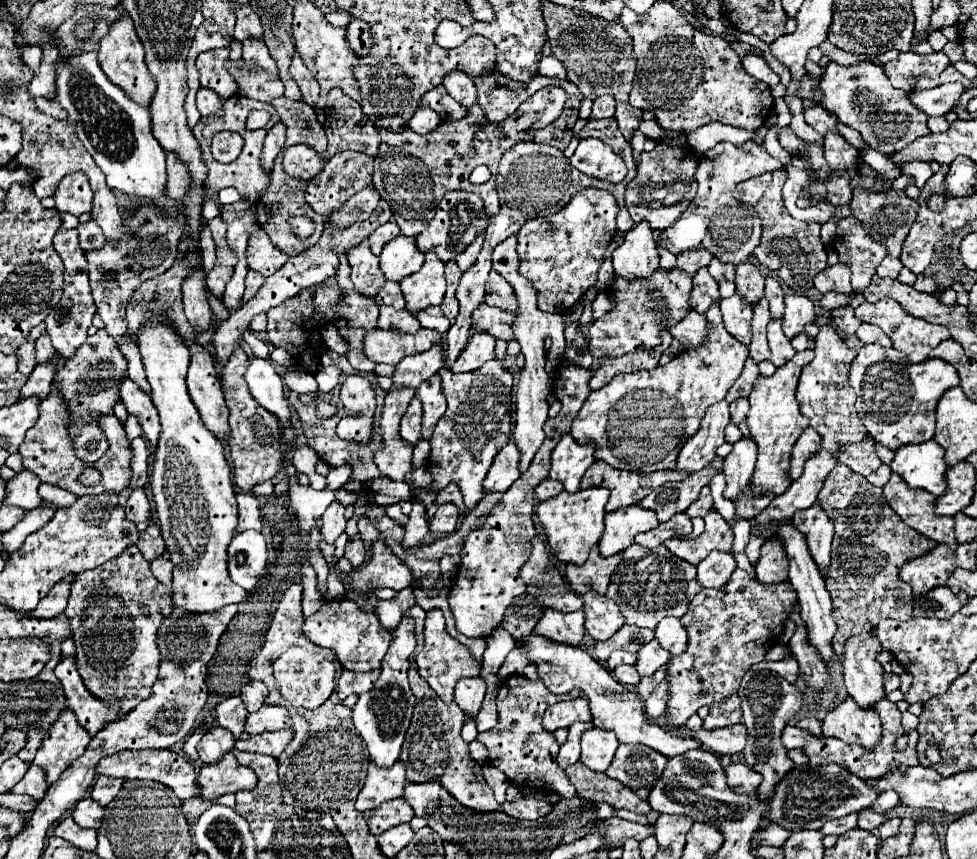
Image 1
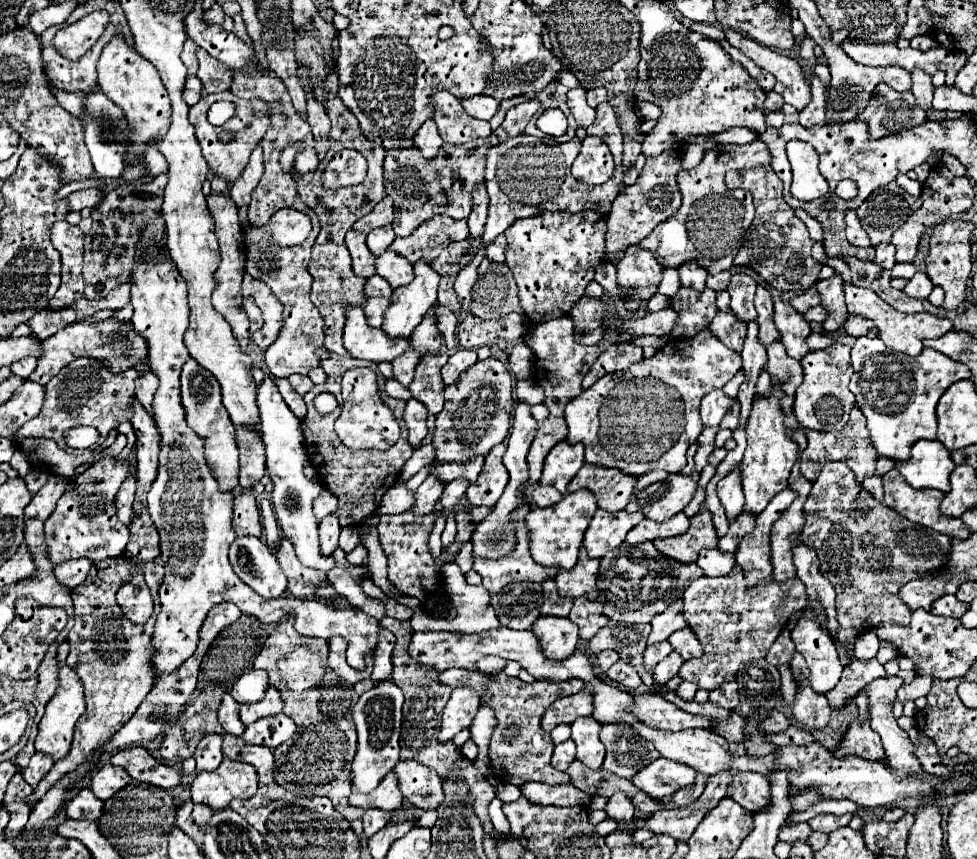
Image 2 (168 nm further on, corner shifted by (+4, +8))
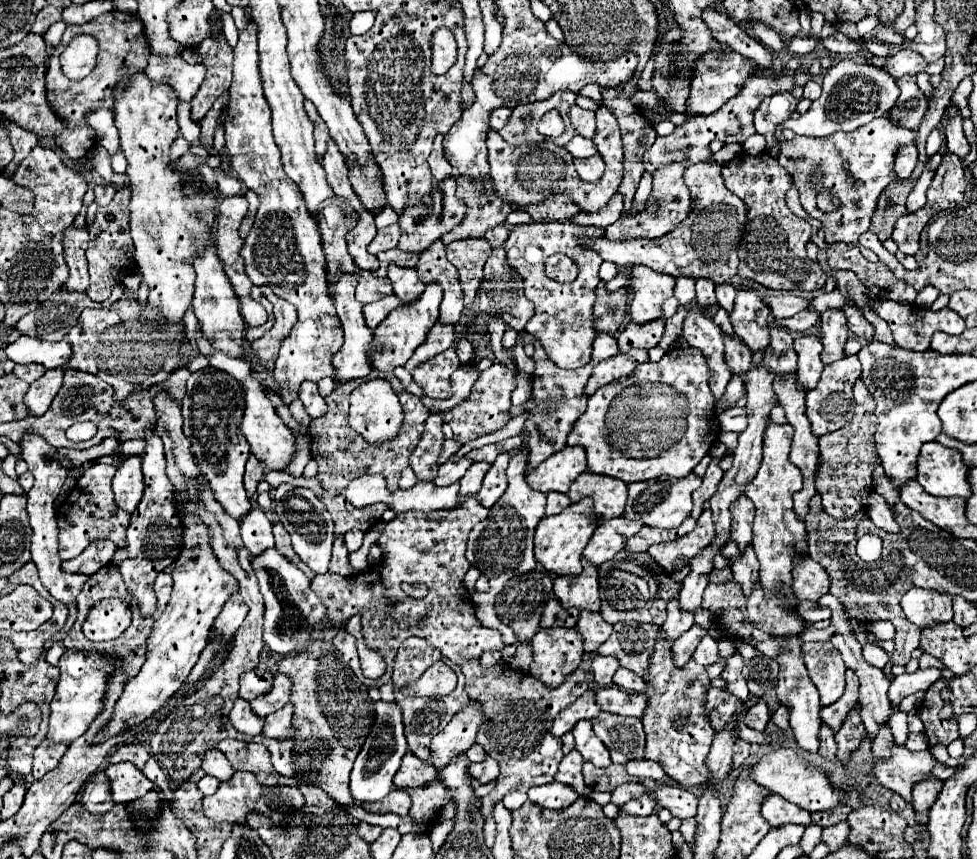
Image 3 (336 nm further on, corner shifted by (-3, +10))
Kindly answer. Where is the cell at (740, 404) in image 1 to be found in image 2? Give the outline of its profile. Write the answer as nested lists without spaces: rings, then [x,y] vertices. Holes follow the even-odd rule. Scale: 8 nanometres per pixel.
[[[738,403],[724,415],[724,419],[722,419],[722,423],[720,423],[720,429],[730,429],[730,431],[734,431],[736,427],[738,427],[738,419],[740,419],[740,407],[738,407]]]

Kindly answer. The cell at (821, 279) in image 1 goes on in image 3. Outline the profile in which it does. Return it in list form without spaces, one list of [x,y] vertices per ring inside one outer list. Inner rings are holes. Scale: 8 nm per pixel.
[[[827,309],[821,315],[821,341],[823,341],[823,363],[833,363],[843,357],[843,345],[849,337],[847,317],[843,309]]]

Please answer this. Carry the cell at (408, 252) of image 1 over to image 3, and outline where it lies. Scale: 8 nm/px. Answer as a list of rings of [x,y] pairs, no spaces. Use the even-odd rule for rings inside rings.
[[[389,265],[387,277],[393,283],[395,295],[401,299],[401,303],[411,303],[415,301],[421,291],[425,289],[425,283],[417,277],[417,271],[411,267],[399,267],[399,265]]]

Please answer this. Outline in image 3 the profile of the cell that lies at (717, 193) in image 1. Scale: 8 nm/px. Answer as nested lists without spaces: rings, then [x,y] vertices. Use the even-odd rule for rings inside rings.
[[[697,163],[685,169],[685,185],[691,191],[693,209],[681,225],[677,225],[667,237],[657,241],[637,239],[637,241],[609,241],[595,239],[585,241],[587,247],[595,249],[605,261],[613,261],[621,269],[629,269],[635,263],[647,265],[657,273],[667,273],[673,277],[707,277],[715,283],[729,283],[739,267],[737,249],[747,223],[749,207],[725,187],[721,177],[721,165],[717,163]]]

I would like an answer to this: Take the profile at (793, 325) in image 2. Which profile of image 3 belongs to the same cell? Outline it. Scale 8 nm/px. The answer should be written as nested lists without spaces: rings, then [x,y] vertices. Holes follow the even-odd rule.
[[[799,335],[793,343],[799,361],[797,361],[797,379],[805,389],[813,389],[819,381],[823,361],[821,361],[821,351],[823,345],[819,337],[815,335]]]

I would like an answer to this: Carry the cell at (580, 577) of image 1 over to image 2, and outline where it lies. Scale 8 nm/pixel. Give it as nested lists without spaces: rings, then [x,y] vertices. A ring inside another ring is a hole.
[[[580,549],[580,557],[574,569],[562,571],[558,569],[558,575],[554,577],[558,595],[560,597],[586,597],[586,599],[596,599],[598,589],[596,589],[596,577],[598,577],[598,559],[590,559],[586,549]]]

